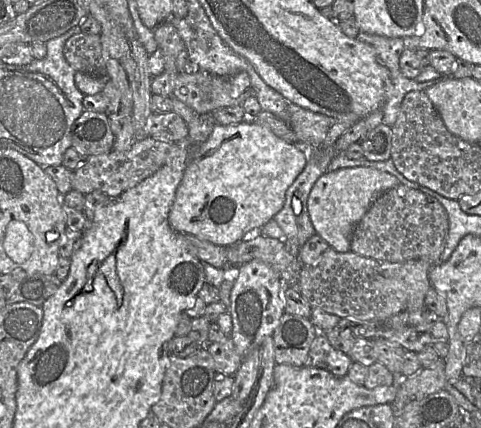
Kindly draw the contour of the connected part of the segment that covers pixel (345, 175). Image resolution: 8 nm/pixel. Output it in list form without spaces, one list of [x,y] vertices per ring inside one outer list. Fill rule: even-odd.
[[[345,167],[325,172],[314,183],[307,200],[309,216],[316,233],[336,251],[351,251],[351,238],[356,224],[380,194],[399,183],[394,175],[373,167]]]

